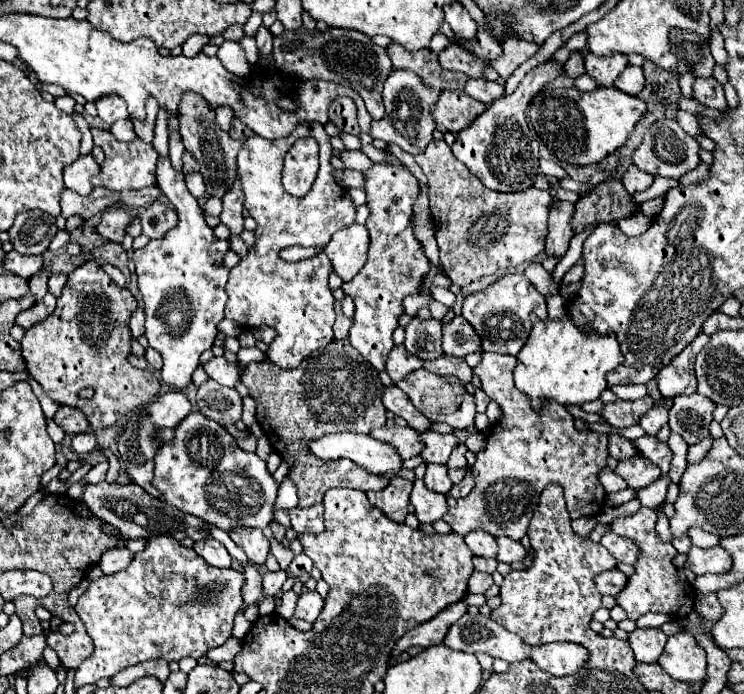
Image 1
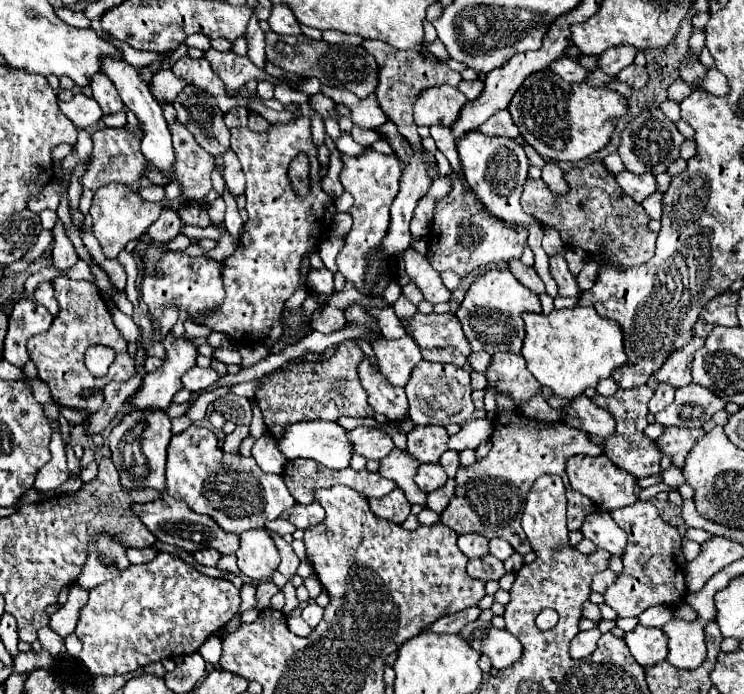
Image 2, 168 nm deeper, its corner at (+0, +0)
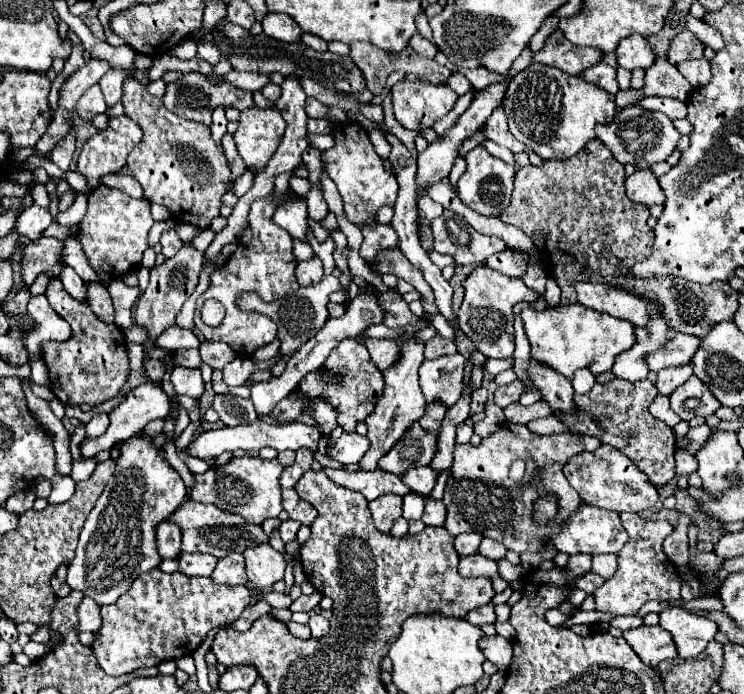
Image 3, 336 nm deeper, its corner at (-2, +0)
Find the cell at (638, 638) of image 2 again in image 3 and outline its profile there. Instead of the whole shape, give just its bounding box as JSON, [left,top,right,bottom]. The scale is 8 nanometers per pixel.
[624,625,676,667]

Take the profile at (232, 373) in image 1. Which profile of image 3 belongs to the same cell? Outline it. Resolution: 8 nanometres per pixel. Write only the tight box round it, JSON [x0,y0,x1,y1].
[172,367,204,397]

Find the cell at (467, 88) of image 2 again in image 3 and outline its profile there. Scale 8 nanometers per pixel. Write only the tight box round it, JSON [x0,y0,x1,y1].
[448,73,472,95]

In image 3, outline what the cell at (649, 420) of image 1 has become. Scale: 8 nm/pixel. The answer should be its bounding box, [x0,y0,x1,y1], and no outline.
[656,363,692,397]

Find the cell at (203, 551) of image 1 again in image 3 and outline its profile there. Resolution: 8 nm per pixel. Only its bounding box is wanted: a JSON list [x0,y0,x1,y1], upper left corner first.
[180,553,216,577]

